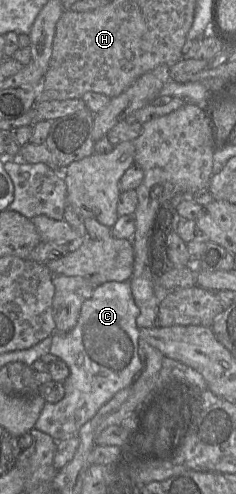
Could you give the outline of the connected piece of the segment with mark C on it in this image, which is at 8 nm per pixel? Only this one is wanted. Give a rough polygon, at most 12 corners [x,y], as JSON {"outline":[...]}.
{"outline":[[129,281],[95,286],[52,334],[70,374],[35,427],[56,441],[142,370]]}

